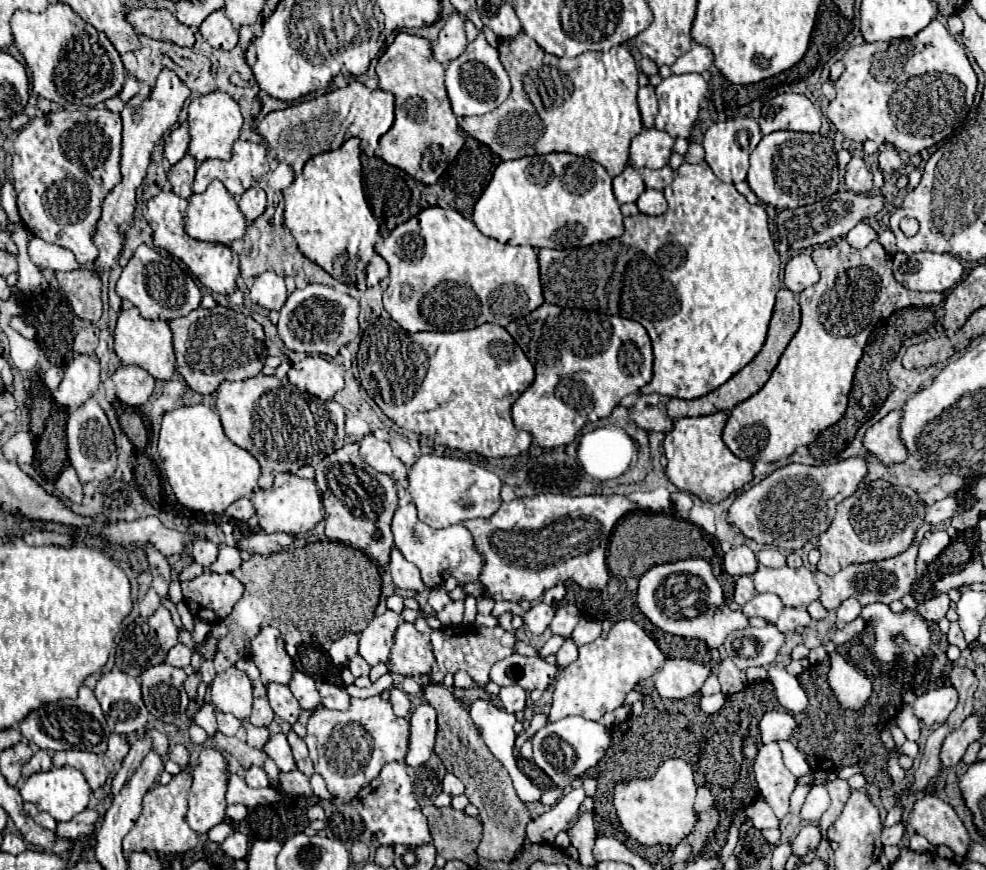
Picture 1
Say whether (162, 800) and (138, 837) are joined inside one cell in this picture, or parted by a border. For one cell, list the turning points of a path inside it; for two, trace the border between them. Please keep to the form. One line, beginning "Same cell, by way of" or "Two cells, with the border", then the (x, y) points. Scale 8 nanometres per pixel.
Same cell, by way of (144, 830)

